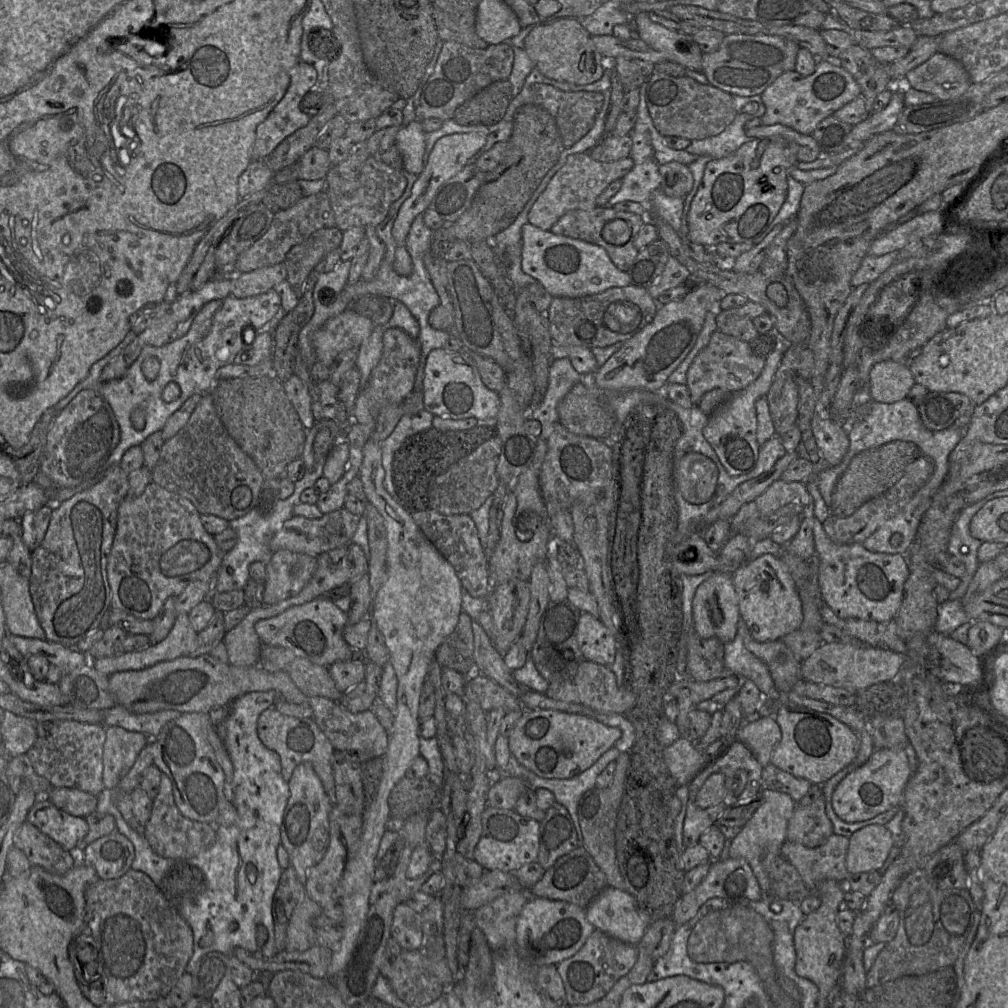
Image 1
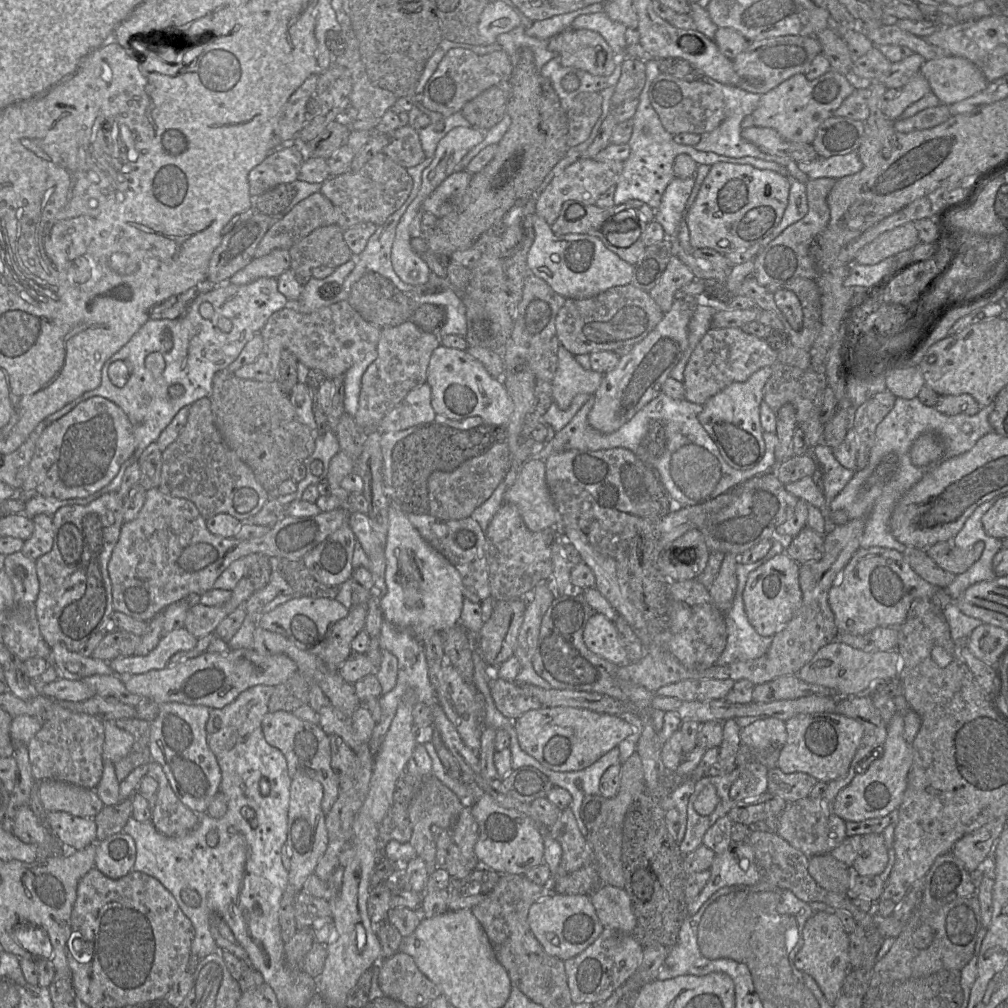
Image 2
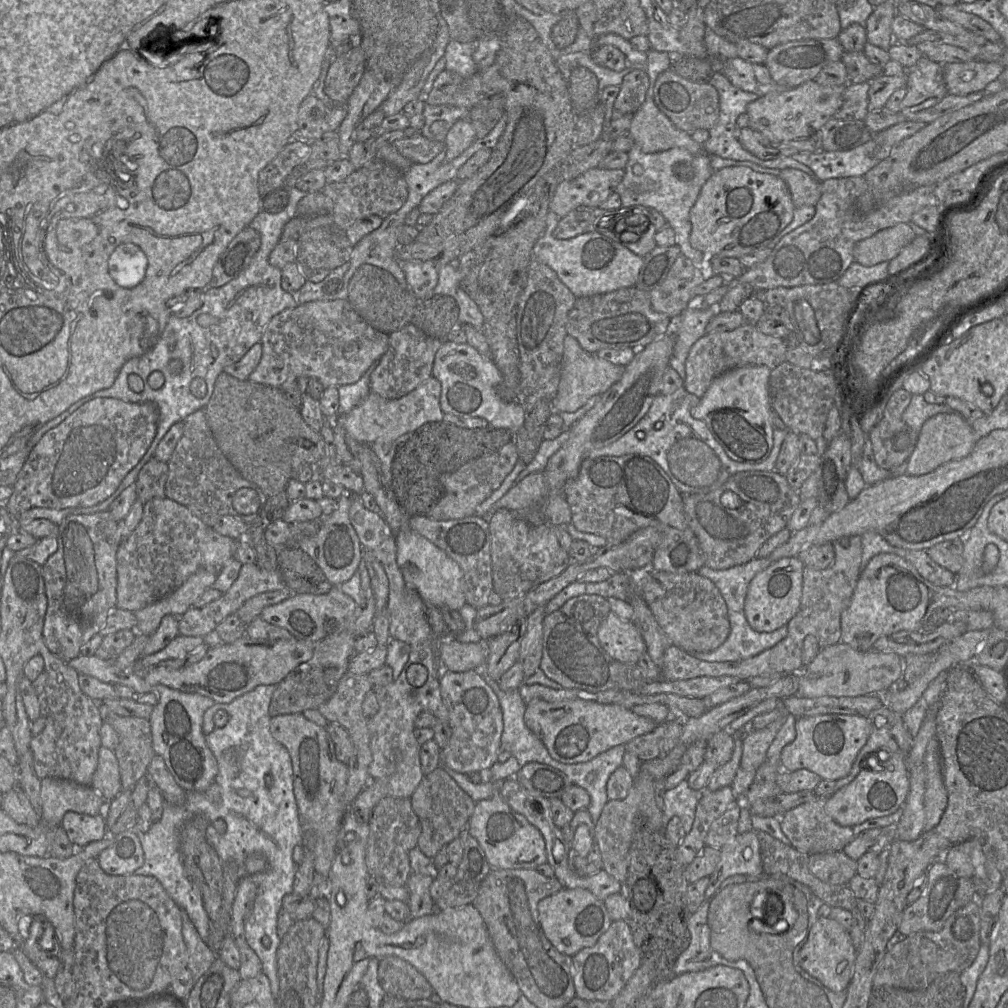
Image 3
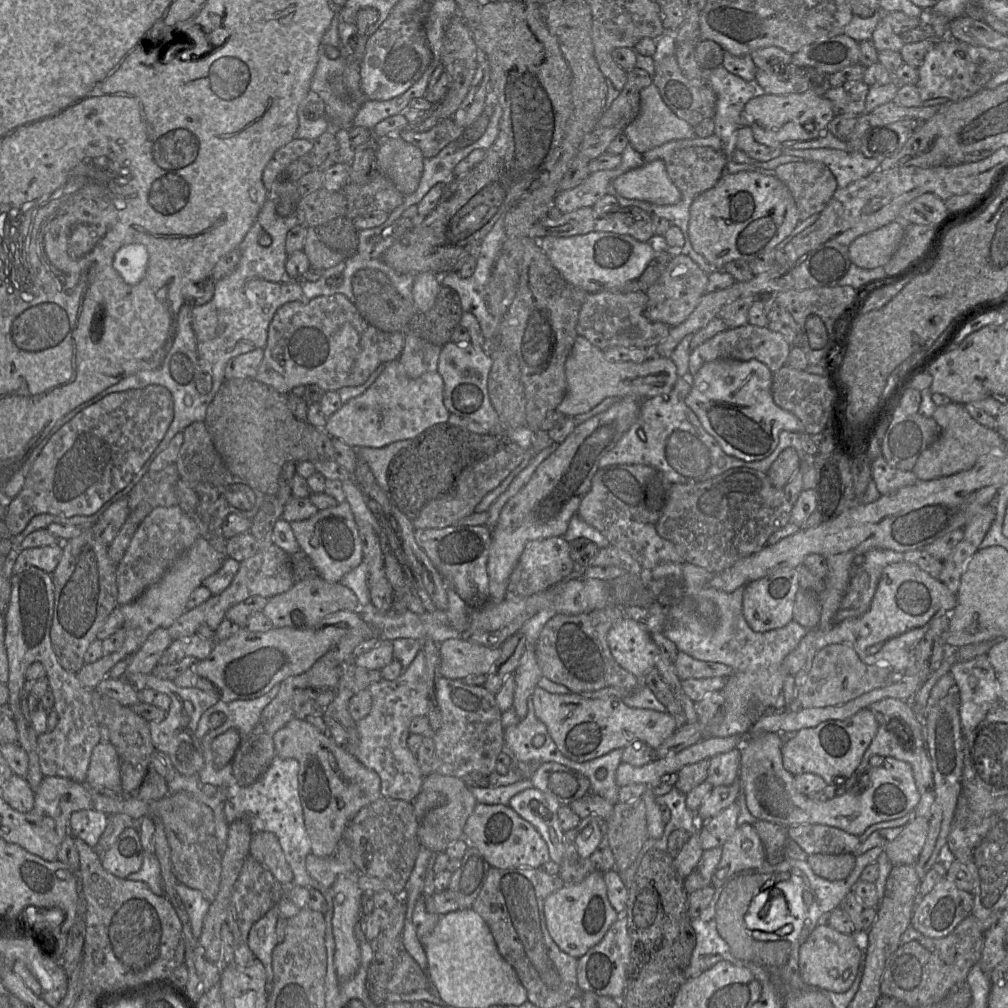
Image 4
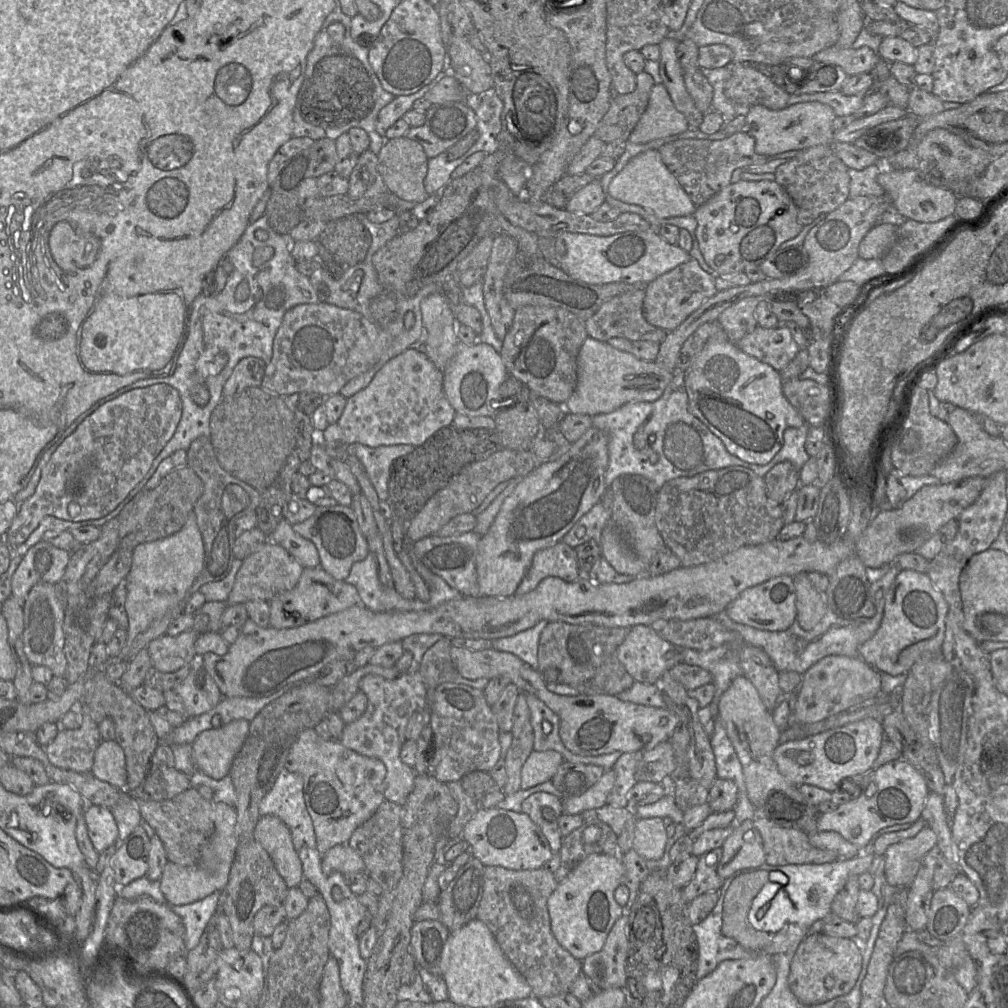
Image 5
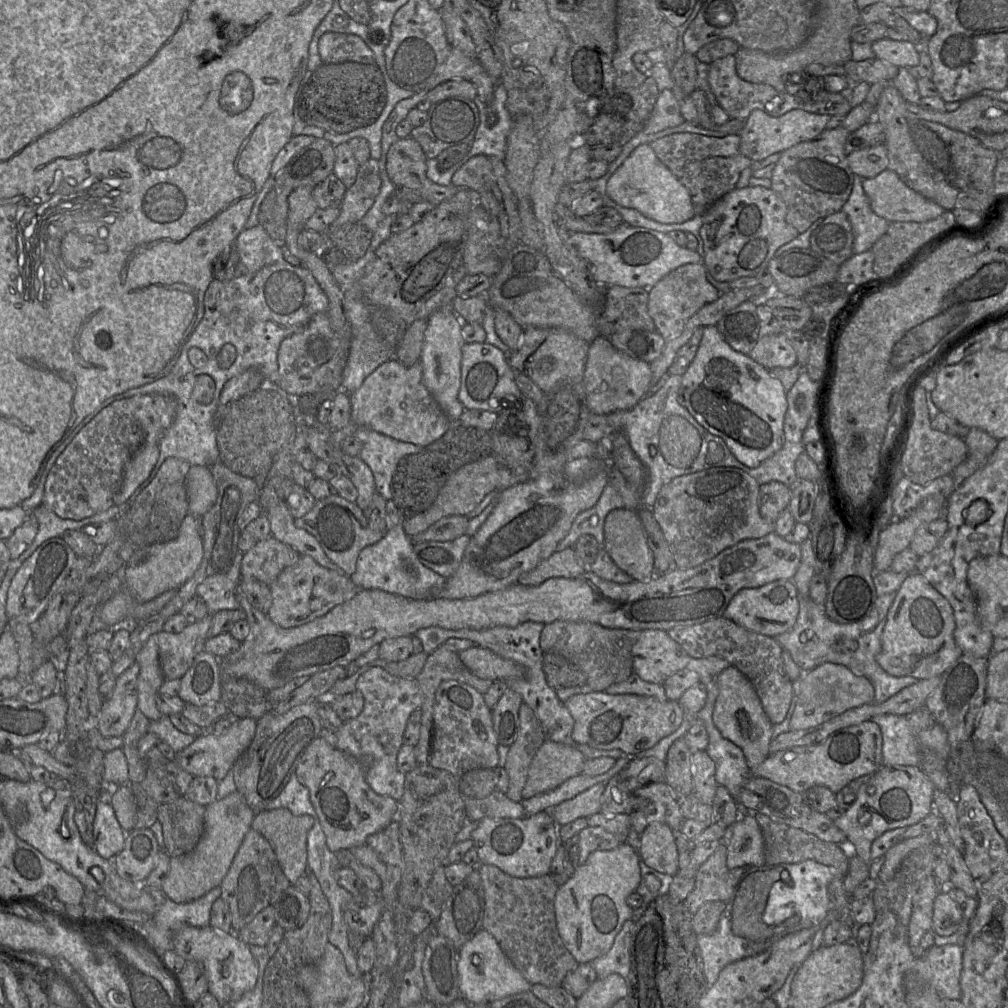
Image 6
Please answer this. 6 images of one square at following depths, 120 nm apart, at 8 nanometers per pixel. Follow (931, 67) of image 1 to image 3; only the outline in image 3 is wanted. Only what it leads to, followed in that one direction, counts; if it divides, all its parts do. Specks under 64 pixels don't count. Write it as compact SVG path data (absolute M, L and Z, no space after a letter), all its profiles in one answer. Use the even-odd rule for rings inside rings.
M980 60L945 63L942 68L948 93L959 96L983 90L990 82L996 80L1004 70L1001 62Z

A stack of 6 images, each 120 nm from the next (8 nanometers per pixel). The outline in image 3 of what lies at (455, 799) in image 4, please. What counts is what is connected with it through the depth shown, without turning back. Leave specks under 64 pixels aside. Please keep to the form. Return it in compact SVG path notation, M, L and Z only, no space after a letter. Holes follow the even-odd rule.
M438 767L433 772L424 775L409 799L421 826L416 847L431 859L443 846L447 846L450 842L459 838L461 832L467 829L476 804L448 775L444 767Z

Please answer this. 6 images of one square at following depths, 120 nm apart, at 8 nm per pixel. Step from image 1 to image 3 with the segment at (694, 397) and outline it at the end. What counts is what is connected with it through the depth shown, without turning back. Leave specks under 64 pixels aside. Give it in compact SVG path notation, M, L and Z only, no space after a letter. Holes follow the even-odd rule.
M745 323L731 330L703 335L690 349L685 362L685 389L701 398L717 376L738 368L765 365L774 369L785 362L787 347L783 339L761 333L755 324Z

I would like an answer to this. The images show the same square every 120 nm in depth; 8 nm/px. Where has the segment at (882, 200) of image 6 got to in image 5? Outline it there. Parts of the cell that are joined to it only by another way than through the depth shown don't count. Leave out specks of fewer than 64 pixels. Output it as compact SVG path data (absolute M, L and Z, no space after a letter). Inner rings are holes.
M885 166L877 176L877 182L884 189L889 203L907 219L922 223L933 223L954 215L958 197L951 190L932 185L922 179L916 170L891 169Z

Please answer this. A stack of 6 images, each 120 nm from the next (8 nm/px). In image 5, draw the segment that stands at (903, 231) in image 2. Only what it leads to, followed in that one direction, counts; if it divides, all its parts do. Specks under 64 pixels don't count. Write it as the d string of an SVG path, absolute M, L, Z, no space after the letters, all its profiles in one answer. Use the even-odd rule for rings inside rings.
M888 223L876 224L863 237L858 248L858 257L882 259L894 244L898 227Z

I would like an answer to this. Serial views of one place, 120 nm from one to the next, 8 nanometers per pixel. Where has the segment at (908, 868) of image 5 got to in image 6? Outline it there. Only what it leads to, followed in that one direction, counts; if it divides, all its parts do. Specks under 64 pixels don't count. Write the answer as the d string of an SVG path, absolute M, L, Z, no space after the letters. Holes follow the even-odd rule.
M923 834L909 838L892 846L884 855L885 862L879 872L878 882L891 880L899 869L903 860L915 849L936 843L935 834Z

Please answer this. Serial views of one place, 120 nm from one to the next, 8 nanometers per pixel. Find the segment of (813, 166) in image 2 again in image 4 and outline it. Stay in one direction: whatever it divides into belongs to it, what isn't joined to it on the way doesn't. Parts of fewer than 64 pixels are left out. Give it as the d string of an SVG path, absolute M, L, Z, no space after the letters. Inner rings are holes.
M857 148L835 149L794 149L783 150L785 156L799 157L805 161L820 162L827 166L836 178L838 188L867 177L879 169L880 161L865 157Z

